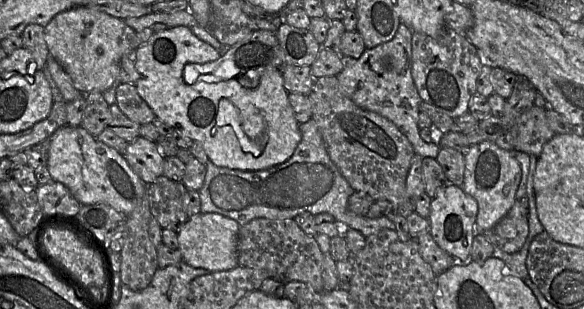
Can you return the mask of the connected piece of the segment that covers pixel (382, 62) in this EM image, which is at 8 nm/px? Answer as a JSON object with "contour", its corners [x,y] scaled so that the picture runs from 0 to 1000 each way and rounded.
{"contour":[[[685,74],[675,123],[640,155],[623,165],[613,191],[584,181],[589,217],[575,246],[586,301],[613,346],[642,362],[675,398],[697,443],[711,498],[723,511],[747,511],[753,472],[728,460],[717,434],[716,369],[724,327],[705,252],[705,129],[707,104]]]}

